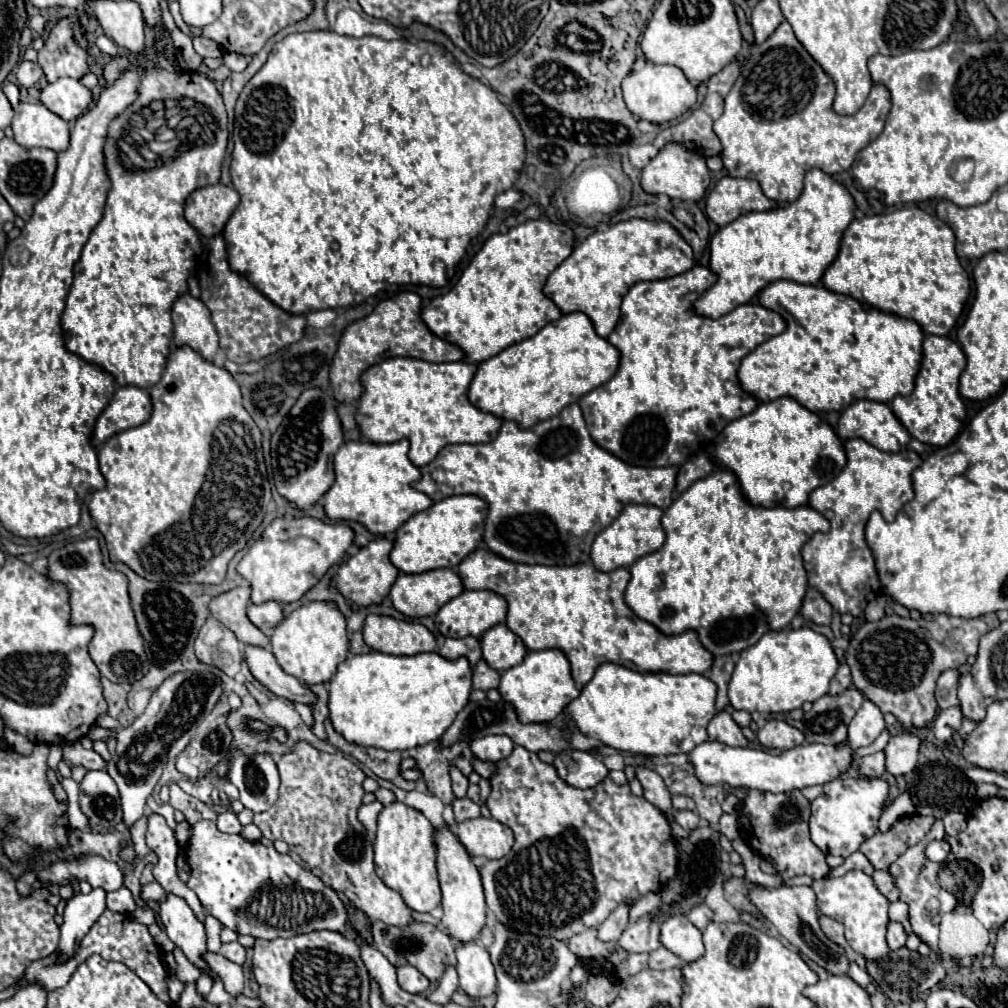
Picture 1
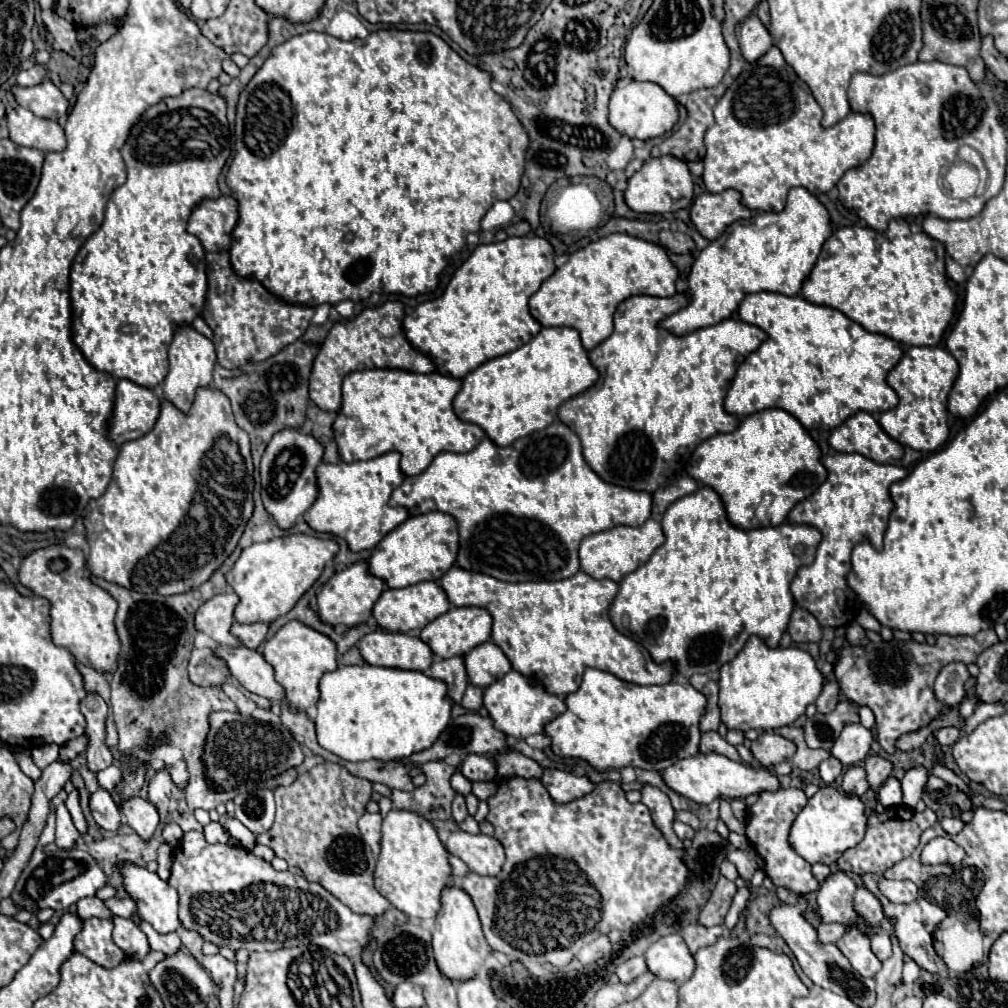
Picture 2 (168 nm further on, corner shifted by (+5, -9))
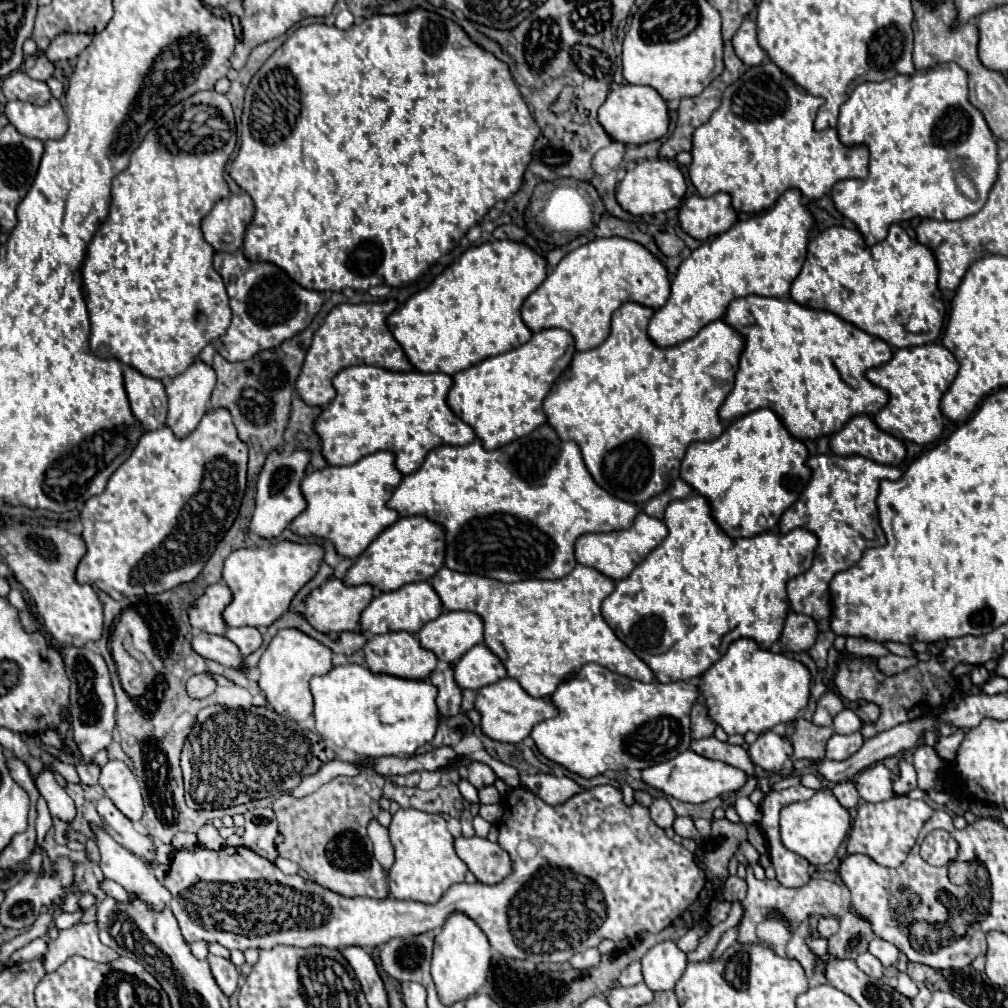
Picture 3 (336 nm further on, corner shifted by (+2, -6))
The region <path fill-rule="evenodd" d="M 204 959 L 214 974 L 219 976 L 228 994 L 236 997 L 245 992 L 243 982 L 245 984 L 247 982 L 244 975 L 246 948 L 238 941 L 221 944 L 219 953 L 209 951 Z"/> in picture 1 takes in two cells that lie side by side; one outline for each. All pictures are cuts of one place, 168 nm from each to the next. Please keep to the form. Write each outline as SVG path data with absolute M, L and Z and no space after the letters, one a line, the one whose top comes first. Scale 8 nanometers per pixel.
M238 941L221 944L219 953L231 962L244 965L246 962L246 948L241 946Z
M210 951L207 952L204 959L209 963L214 974L219 976L228 994L236 997L245 992L243 982L246 984L247 979L244 975L244 965L231 962L231 960L228 960L220 953Z

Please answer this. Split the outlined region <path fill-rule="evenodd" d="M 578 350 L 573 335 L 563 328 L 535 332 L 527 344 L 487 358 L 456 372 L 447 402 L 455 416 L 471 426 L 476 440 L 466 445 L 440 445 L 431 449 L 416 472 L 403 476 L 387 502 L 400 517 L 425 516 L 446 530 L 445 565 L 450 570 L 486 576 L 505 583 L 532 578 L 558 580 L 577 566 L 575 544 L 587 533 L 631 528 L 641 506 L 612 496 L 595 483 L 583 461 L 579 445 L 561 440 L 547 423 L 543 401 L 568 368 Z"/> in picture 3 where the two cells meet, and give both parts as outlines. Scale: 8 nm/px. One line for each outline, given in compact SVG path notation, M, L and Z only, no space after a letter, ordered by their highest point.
M563 328L539 330L527 344L456 372L447 396L448 406L455 416L475 430L484 448L495 450L547 423L543 401L577 351L569 331Z
M549 423L509 444L487 450L481 440L466 445L440 445L431 449L416 472L403 476L387 502L400 517L425 516L446 530L445 565L450 570L486 576L505 583L532 578L558 580L577 566L575 544L587 533L631 528L641 506L612 496L595 483L583 461L579 445L561 440Z

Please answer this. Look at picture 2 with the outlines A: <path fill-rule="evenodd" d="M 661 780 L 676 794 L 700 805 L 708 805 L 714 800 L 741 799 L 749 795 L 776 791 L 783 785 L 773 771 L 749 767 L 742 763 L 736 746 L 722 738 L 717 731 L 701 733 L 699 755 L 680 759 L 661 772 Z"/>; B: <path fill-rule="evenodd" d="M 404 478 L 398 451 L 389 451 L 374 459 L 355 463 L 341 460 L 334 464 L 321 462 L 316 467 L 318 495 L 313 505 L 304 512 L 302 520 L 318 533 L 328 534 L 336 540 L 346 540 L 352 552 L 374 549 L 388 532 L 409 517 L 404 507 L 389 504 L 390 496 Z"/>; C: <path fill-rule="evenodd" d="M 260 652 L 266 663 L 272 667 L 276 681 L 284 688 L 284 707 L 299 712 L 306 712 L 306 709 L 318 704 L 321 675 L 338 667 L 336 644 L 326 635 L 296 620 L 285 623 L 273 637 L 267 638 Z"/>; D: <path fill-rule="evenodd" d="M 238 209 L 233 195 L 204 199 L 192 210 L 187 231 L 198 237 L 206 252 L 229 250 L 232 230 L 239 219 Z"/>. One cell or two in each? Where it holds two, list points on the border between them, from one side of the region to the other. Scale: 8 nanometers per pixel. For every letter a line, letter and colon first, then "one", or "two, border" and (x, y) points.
A: two, border (699, 754), (715, 752), (740, 761)
B: one
C: one
D: one

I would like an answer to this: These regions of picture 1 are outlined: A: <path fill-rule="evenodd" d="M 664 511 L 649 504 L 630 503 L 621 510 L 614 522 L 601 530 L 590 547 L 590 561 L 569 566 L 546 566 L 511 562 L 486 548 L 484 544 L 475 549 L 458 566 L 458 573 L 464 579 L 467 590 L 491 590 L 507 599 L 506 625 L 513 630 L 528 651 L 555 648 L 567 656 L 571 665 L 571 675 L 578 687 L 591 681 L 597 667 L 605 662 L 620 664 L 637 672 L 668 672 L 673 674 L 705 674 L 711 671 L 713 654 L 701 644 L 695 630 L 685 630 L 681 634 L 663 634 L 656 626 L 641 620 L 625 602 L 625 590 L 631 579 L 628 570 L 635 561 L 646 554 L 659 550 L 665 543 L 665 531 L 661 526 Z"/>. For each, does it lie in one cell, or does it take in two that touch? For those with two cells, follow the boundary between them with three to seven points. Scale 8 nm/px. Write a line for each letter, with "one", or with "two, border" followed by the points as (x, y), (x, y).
A: two, border (591, 560), (600, 571), (610, 571), (617, 567), (625, 567), (627, 569)

